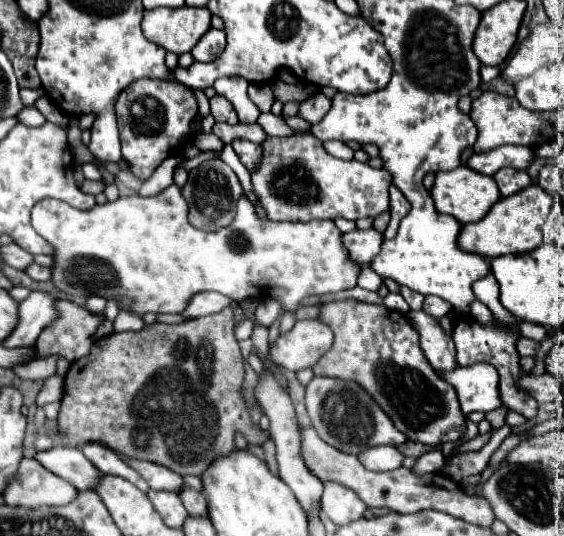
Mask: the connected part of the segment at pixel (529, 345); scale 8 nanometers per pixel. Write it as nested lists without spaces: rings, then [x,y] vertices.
[[[520,336],[520,338],[518,338],[518,344],[516,344],[516,350],[518,350],[520,356],[536,356],[538,346],[540,346],[540,344],[538,344],[536,340],[530,340],[530,338],[526,338],[526,336]]]

